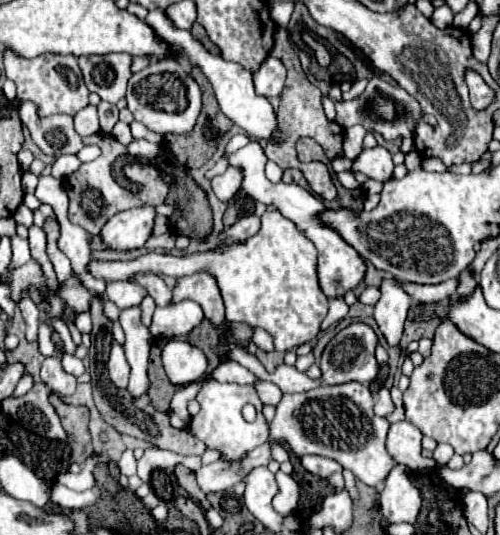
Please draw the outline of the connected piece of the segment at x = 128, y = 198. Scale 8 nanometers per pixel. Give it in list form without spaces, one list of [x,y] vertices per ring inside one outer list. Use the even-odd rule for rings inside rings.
[[[90,135],[90,137],[84,137],[84,143],[86,145],[98,145],[102,149],[102,155],[90,163],[84,163],[76,173],[72,173],[70,177],[66,177],[66,191],[68,191],[68,197],[70,197],[70,209],[68,209],[68,219],[74,223],[74,225],[80,225],[82,229],[86,229],[88,233],[96,235],[98,229],[118,211],[124,211],[124,209],[130,209],[130,207],[142,207],[142,205],[160,205],[164,203],[162,199],[162,193],[158,193],[158,187],[154,189],[142,189],[142,193],[130,193],[128,189],[122,189],[114,177],[110,175],[110,165],[116,157],[120,155],[126,155],[126,149],[122,143],[118,143],[112,135]],[[96,207],[100,207],[100,213],[96,215]]]

